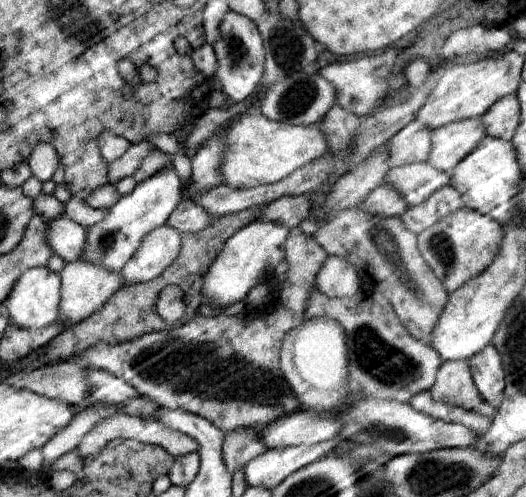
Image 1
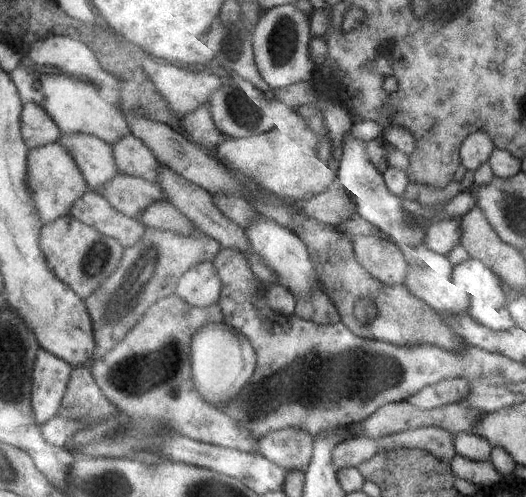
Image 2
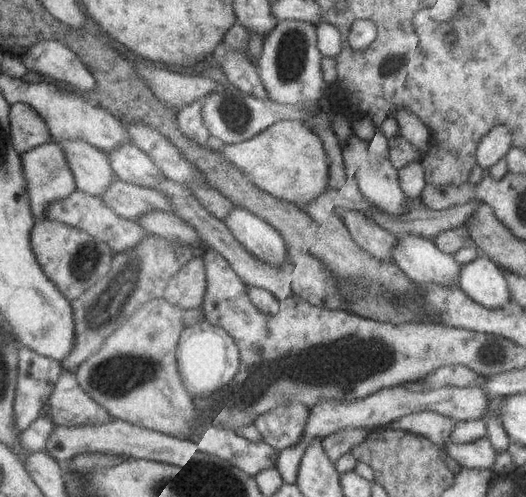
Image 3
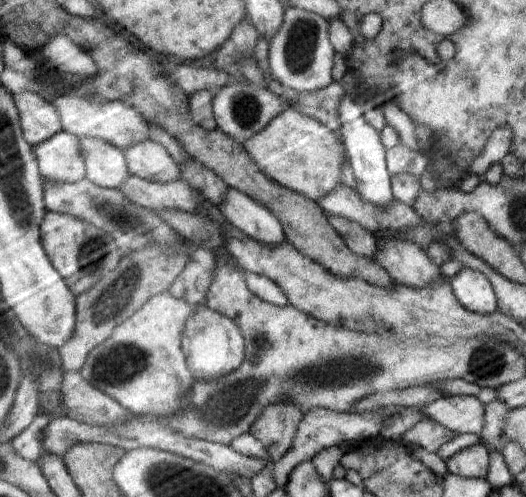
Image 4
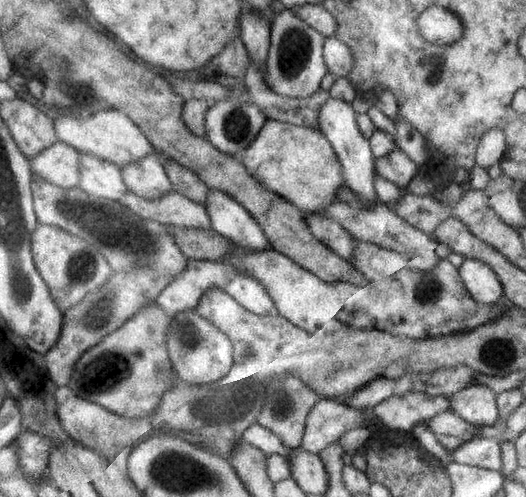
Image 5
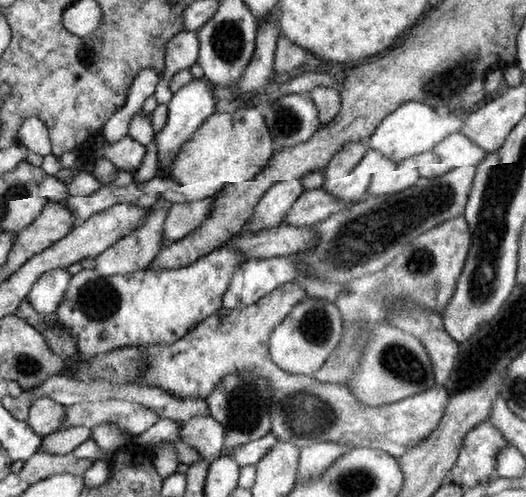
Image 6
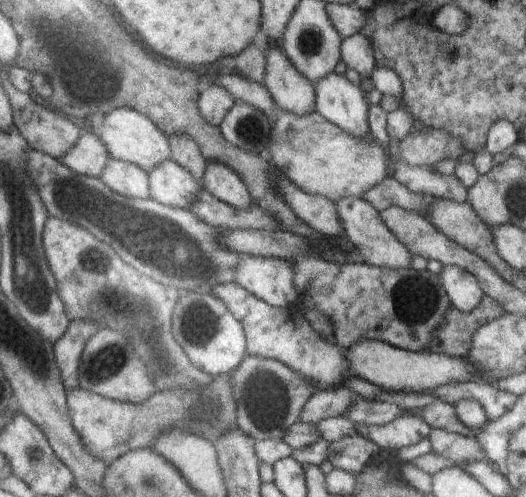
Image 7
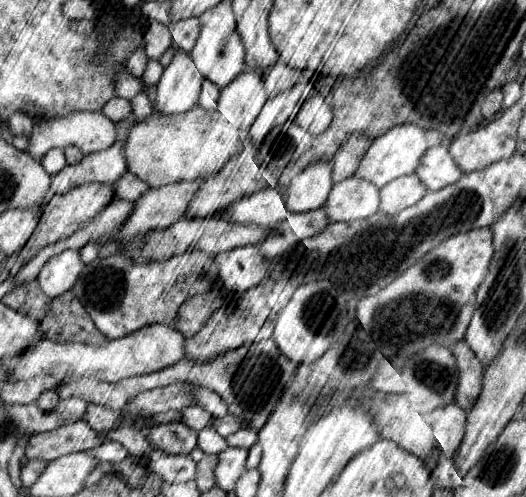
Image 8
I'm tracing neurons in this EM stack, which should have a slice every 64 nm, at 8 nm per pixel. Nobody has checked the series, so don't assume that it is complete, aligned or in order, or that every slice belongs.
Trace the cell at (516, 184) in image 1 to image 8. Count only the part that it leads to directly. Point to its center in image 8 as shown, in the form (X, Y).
(437, 169)

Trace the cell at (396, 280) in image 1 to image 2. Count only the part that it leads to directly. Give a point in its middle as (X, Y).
(148, 271)

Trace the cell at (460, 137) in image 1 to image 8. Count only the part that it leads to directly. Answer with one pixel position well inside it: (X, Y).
(398, 195)

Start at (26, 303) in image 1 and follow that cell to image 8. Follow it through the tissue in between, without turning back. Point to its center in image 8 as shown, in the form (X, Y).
(59, 275)

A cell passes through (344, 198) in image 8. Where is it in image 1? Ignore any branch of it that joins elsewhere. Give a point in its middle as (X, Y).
(412, 145)

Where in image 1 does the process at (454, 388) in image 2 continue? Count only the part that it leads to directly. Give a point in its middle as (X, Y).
(105, 386)

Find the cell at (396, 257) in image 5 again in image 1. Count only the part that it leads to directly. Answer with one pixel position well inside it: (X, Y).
(84, 288)

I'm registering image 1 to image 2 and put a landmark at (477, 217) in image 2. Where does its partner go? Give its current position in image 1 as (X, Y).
(39, 225)

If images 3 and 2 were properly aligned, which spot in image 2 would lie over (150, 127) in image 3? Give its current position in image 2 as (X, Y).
(164, 126)

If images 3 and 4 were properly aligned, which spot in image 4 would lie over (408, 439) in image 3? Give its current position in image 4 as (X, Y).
(403, 448)

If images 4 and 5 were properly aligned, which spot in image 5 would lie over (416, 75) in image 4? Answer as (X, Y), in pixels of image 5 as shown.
(404, 84)

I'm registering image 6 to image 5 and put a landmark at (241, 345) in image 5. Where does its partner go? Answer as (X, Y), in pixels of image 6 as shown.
(261, 337)

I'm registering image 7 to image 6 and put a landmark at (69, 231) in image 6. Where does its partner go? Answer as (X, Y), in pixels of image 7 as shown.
(445, 230)

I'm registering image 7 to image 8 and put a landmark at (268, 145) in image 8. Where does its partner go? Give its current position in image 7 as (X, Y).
(264, 134)

